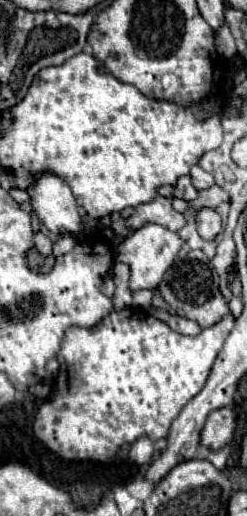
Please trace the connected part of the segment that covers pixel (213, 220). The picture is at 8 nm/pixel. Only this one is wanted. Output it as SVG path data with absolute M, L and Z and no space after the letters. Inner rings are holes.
M202 209L196 217L196 225L200 237L206 241L216 239L216 235L222 231L222 219L214 209Z

